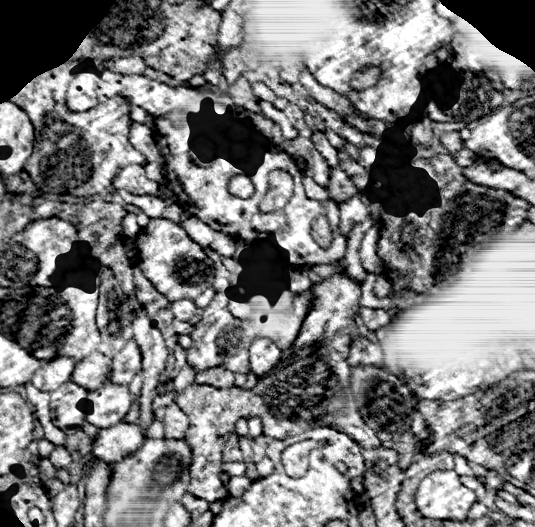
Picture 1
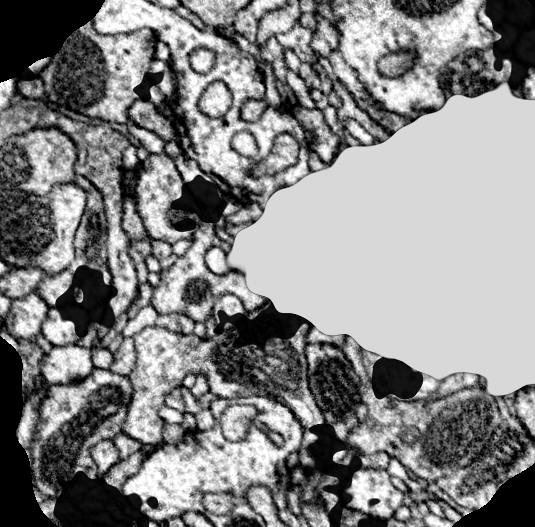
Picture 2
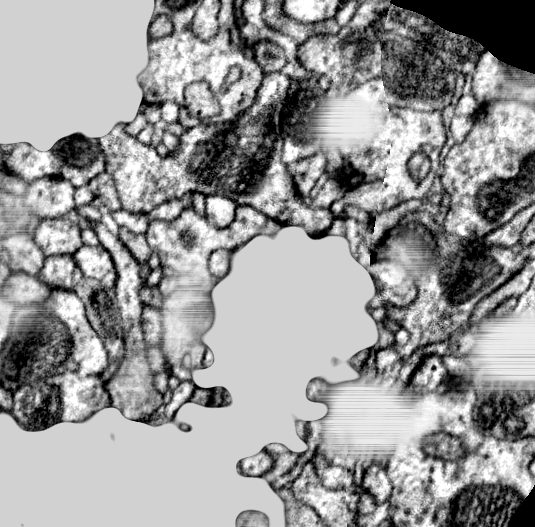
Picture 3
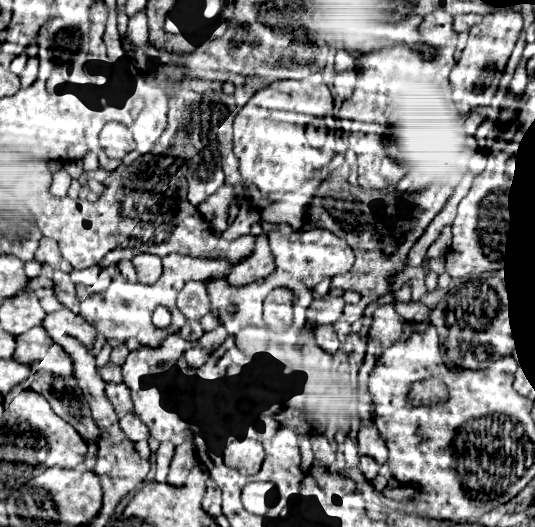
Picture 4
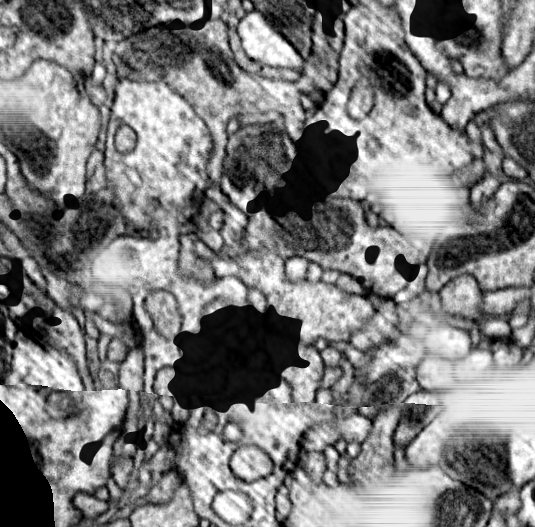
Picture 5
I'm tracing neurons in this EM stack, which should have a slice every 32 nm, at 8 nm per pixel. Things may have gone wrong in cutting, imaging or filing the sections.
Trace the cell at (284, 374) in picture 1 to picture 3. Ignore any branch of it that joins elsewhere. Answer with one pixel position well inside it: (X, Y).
(226, 159)

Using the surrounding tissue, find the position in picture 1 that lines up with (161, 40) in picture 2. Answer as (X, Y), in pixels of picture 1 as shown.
(135, 105)

